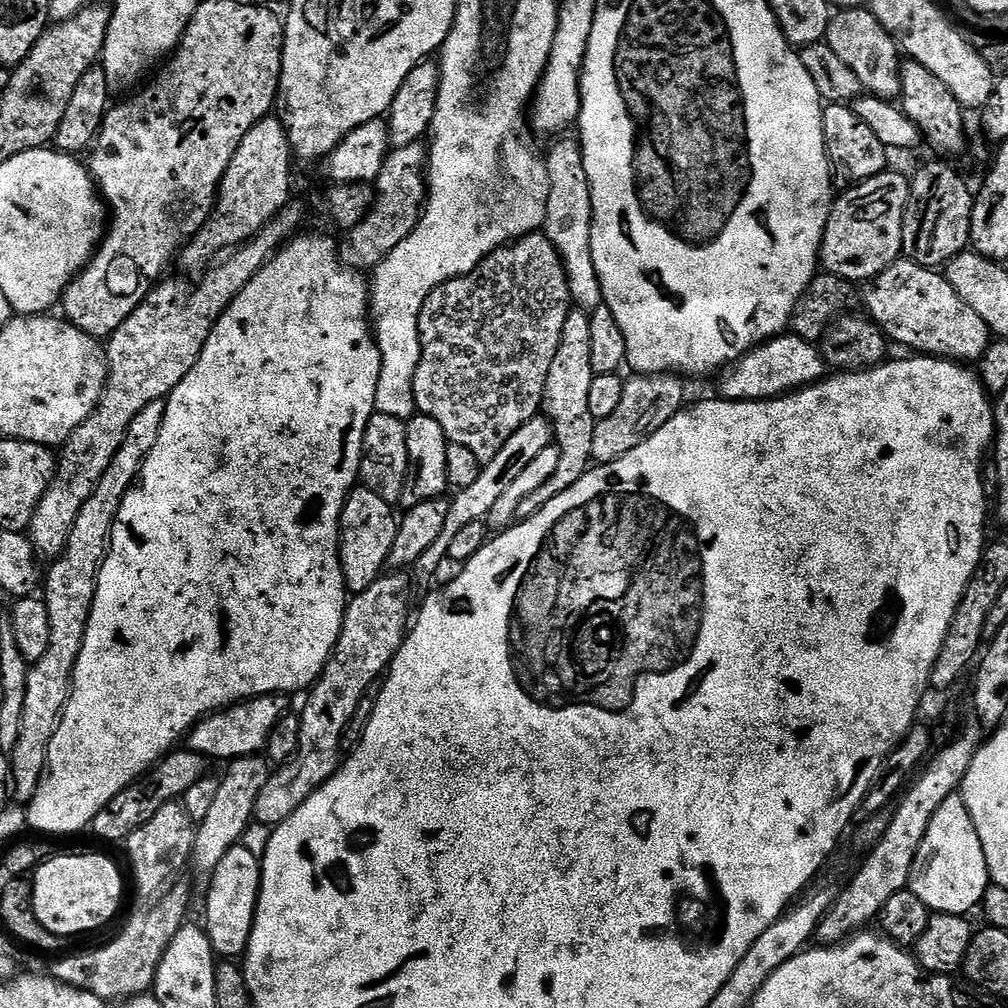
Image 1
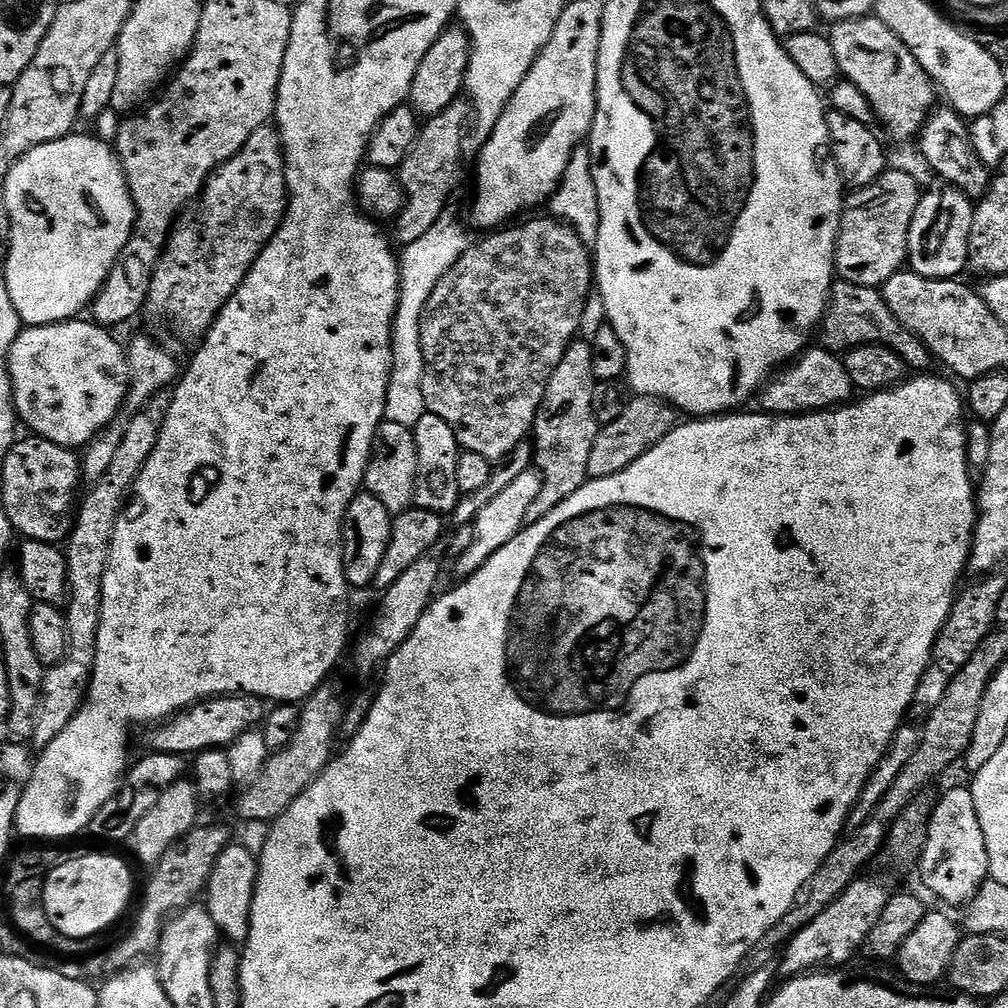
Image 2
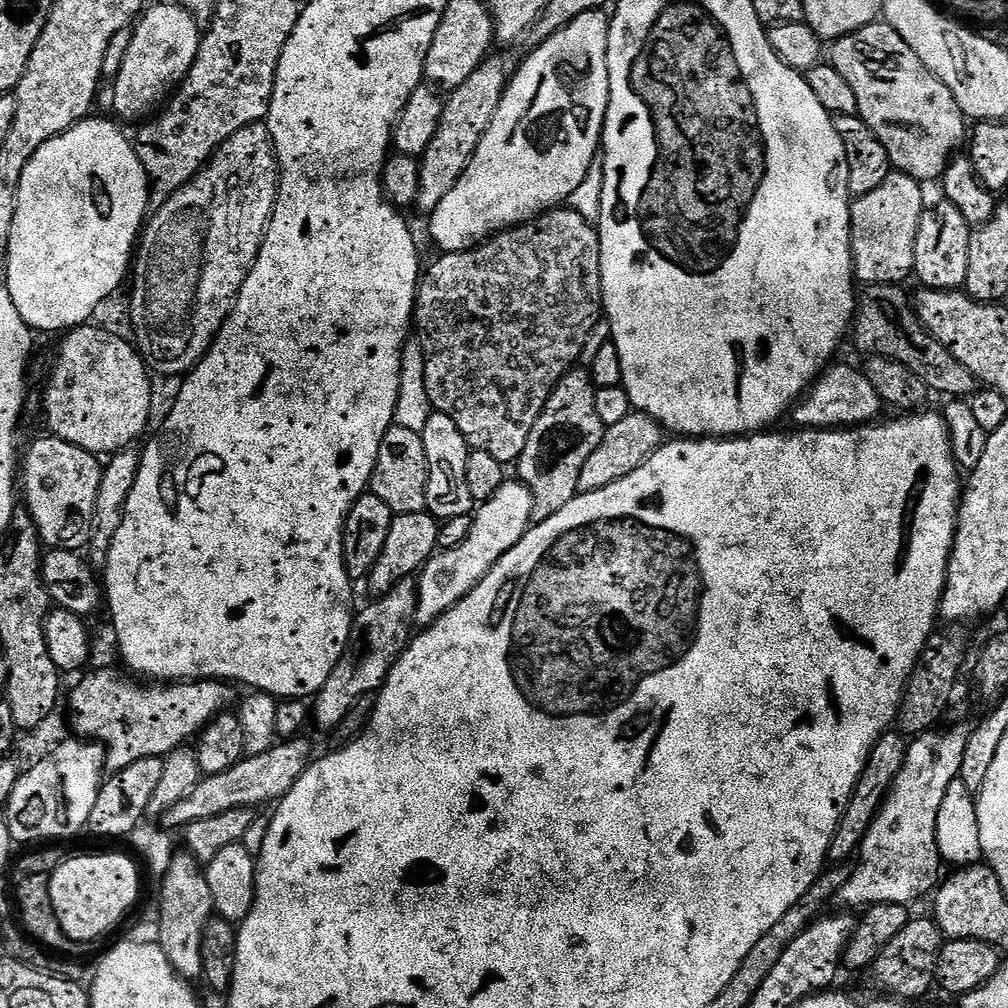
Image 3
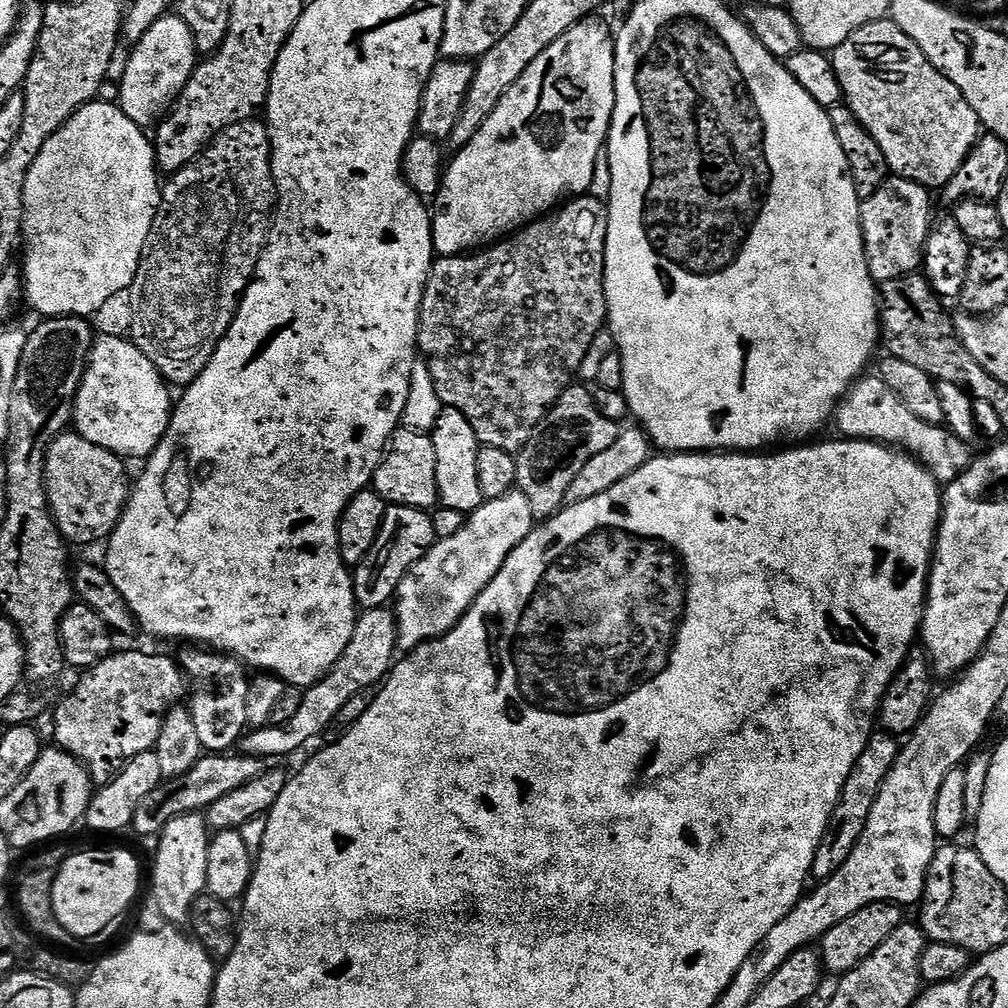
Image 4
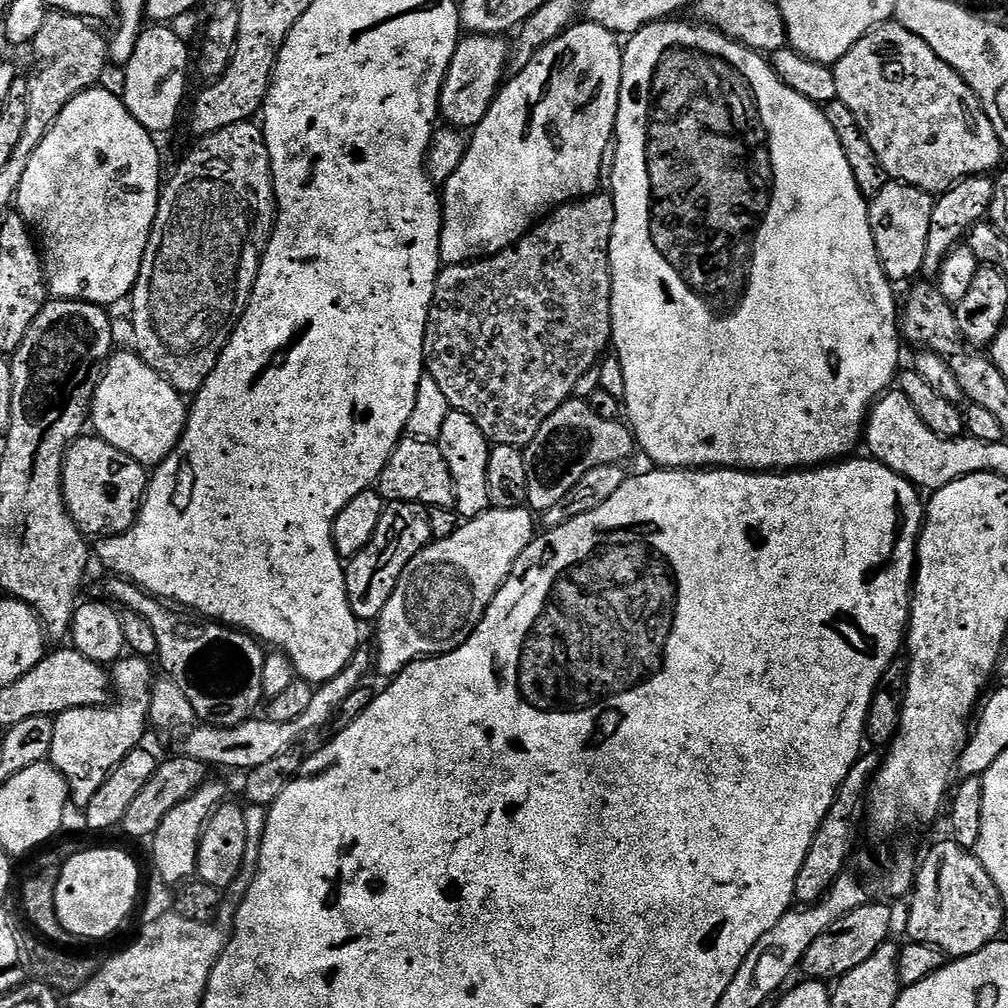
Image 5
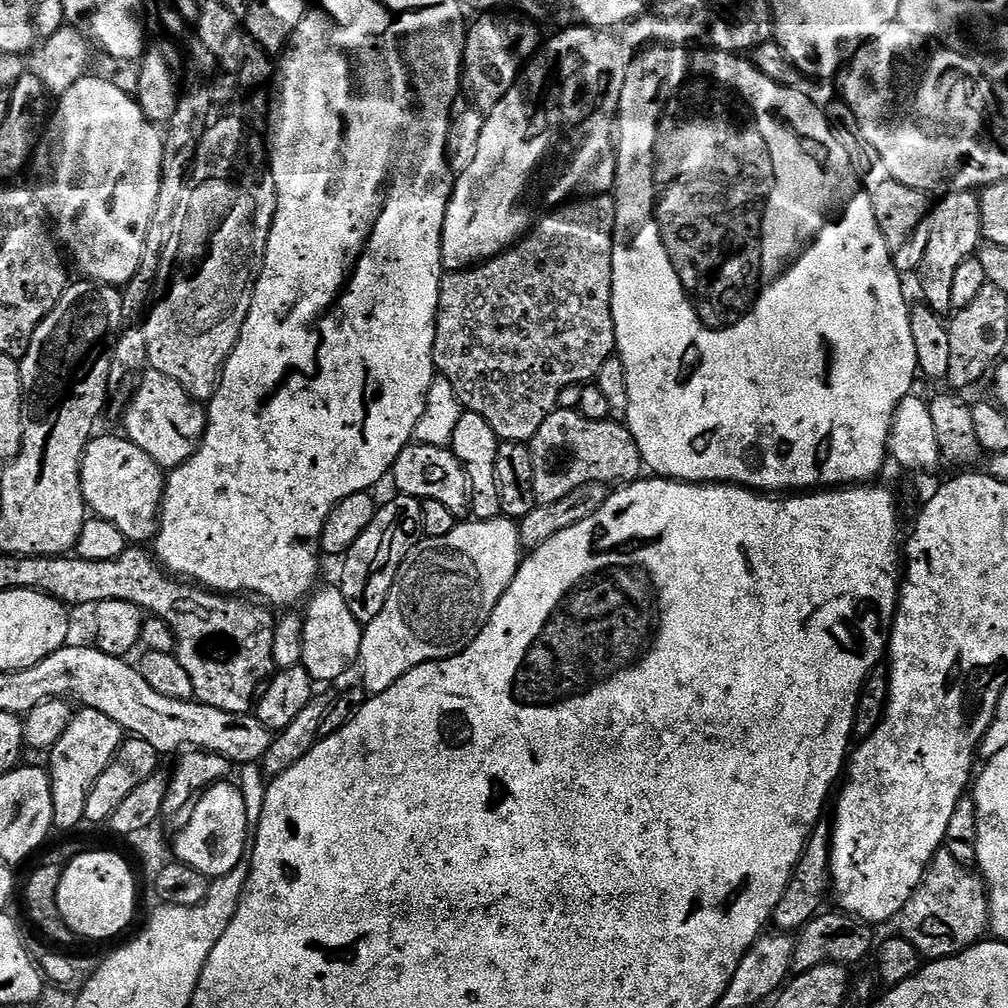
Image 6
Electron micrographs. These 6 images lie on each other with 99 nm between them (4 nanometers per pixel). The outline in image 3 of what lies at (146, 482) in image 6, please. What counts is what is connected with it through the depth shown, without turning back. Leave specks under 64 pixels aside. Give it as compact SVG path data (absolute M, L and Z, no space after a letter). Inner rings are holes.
M44 434L41 440L36 440L28 448L28 453L23 453L22 456L22 467L18 472L18 484L22 489L22 504L26 511L30 514L30 518L34 522L34 526L38 530L40 535L40 543L45 549L51 550L54 548L69 548L72 552L80 552L81 550L87 549L89 547L90 541L92 539L92 529L94 527L94 521L96 518L96 503L98 502L98 490L102 486L102 474L104 473L101 461L99 460L97 453L87 452L82 450L78 446L74 446L70 442L66 442L62 438L53 436L51 434Z

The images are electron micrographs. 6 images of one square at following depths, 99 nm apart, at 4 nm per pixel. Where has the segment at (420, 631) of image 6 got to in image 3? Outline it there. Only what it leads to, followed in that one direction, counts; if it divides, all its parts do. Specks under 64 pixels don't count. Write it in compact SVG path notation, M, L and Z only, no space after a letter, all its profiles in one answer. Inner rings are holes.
M505 482L494 498L479 505L470 534L466 534L466 542L437 551L420 569L416 580L417 625L433 624L437 618L446 615L527 534L532 524L532 495L522 482L515 483Z

